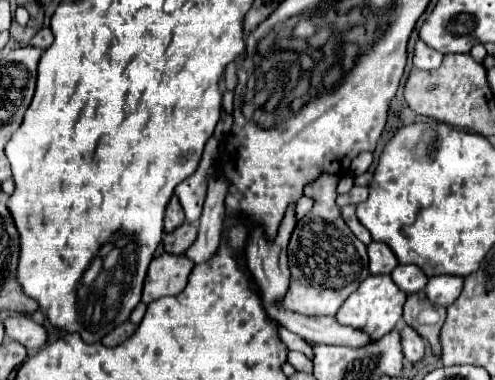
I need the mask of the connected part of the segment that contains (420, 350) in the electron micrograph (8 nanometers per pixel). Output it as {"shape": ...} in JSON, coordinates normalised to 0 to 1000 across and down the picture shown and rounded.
{"shape":[[[814,858],[810,863],[810,884],[814,884],[814,932],[818,932],[818,947],[830,953],[830,958],[855,947],[859,895],[830,858]]]}

